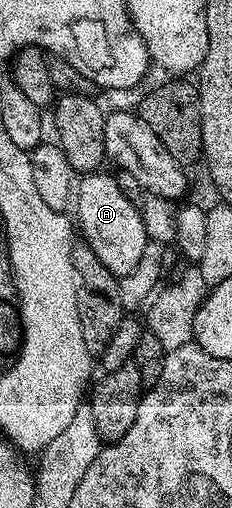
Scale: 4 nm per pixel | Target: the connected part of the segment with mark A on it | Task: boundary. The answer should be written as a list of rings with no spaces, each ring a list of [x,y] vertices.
[[[106,173],[84,174],[77,179],[76,206],[78,202],[78,222],[76,218],[76,226],[80,231],[81,241],[90,245],[92,252],[96,252],[96,256],[100,256],[100,261],[108,268],[108,272],[112,272],[120,279],[125,274],[133,272],[136,264],[140,264],[140,256],[144,256],[144,248],[148,239],[144,232],[144,220],[140,220],[140,212],[136,212],[132,200],[128,200],[128,196],[124,196],[117,177],[113,173]]]

